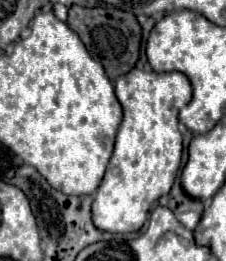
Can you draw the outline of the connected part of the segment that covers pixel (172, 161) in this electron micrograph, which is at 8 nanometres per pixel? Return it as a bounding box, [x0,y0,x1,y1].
[92,68,192,234]

